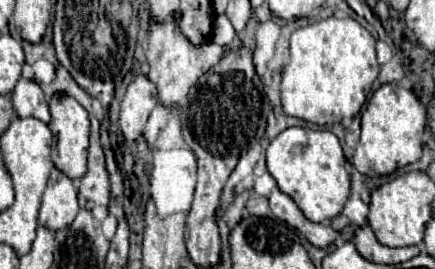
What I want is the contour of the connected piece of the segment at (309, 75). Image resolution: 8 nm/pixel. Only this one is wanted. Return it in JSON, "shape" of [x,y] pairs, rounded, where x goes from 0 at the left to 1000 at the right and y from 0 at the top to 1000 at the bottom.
{"shape":[[[761,59],[669,126],[669,216],[651,253],[646,387],[660,431],[733,468],[770,461],[830,416],[867,283],[862,141],[811,67]]]}

